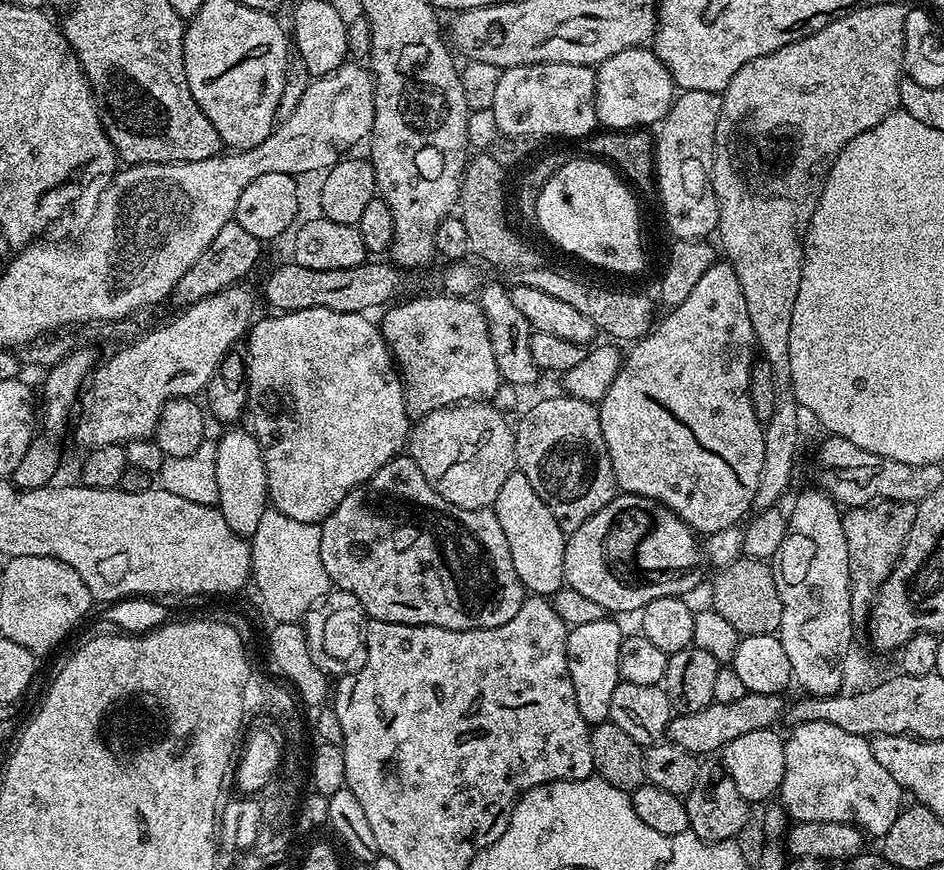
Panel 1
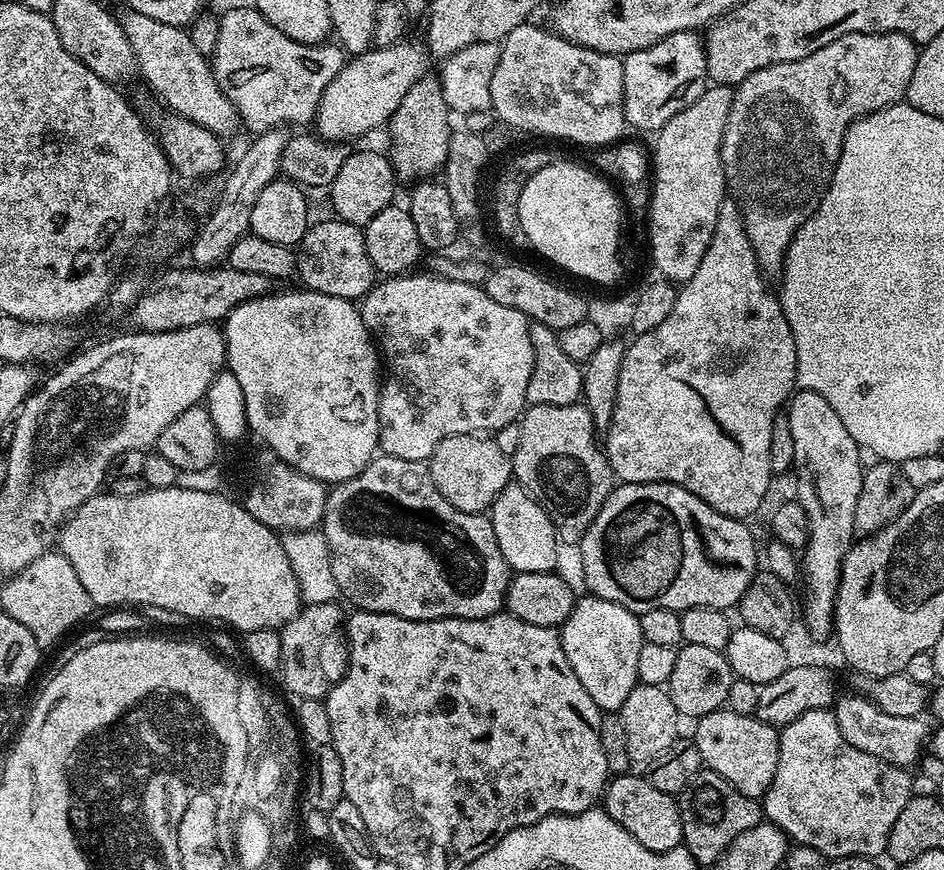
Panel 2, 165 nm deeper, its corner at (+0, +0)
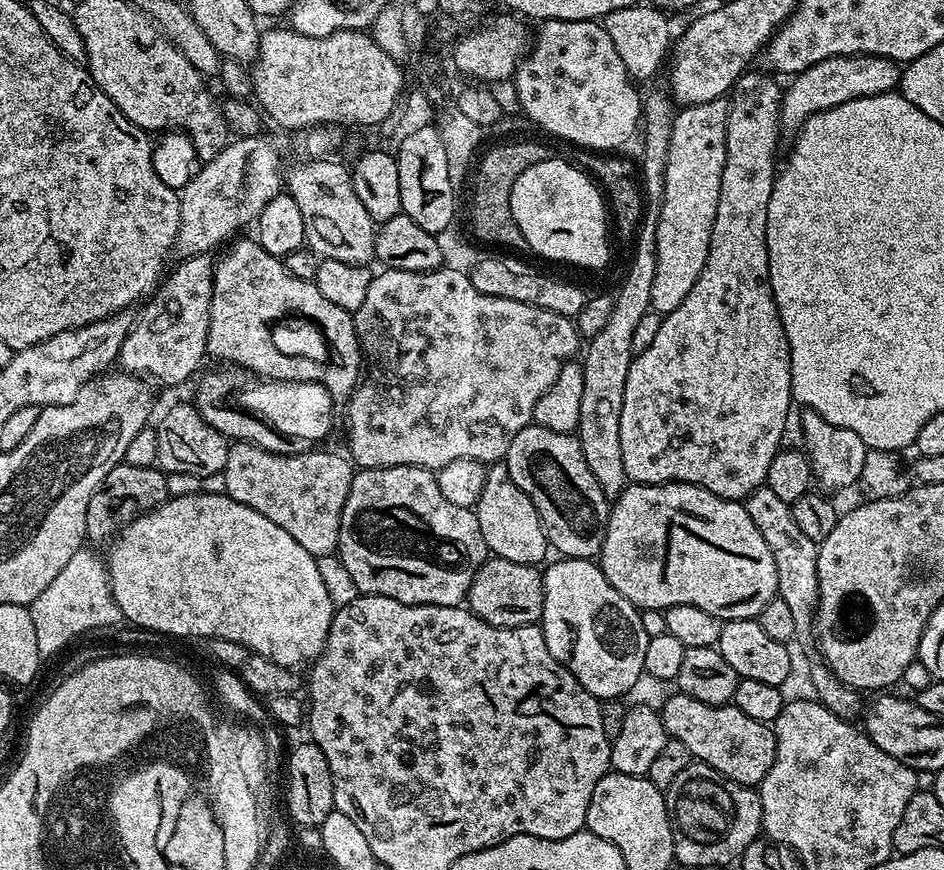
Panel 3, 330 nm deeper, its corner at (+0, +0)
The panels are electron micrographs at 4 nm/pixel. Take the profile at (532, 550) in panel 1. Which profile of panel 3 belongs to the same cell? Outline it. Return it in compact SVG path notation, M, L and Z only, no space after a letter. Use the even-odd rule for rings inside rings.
M496 462L488 468L486 486L482 486L474 511L482 538L493 557L537 566L545 563L544 555L550 552L550 545L544 533L544 523L538 518L538 510L534 510L534 502L514 486L507 463Z

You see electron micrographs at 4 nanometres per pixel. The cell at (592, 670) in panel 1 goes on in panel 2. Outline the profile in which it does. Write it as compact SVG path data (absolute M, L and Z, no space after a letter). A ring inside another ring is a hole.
M584 594L577 599L559 633L566 662L578 674L578 682L586 686L586 694L604 712L619 712L622 702L626 702L626 694L638 683L638 650L645 643L639 615L626 606L618 606L618 602Z

